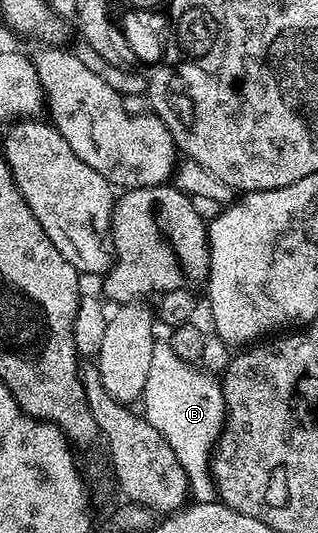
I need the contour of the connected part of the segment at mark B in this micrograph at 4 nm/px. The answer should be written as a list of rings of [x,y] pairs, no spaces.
[[[156,339],[149,378],[145,378],[141,397],[141,415],[151,423],[153,430],[161,434],[161,438],[165,438],[165,442],[169,442],[169,446],[173,446],[173,454],[177,454],[177,462],[181,462],[181,470],[187,475],[190,495],[200,504],[214,504],[217,493],[215,479],[211,476],[210,458],[227,411],[222,383],[201,369],[177,358],[170,339]]]

